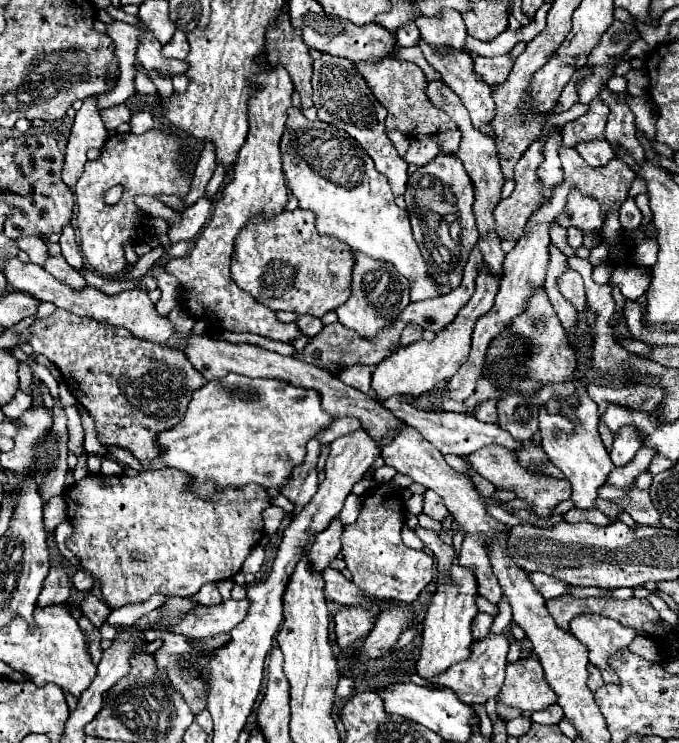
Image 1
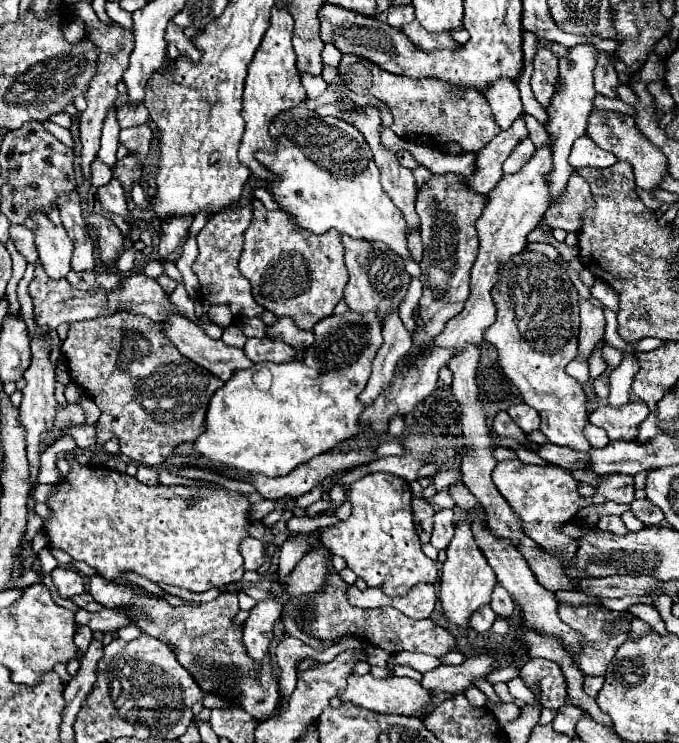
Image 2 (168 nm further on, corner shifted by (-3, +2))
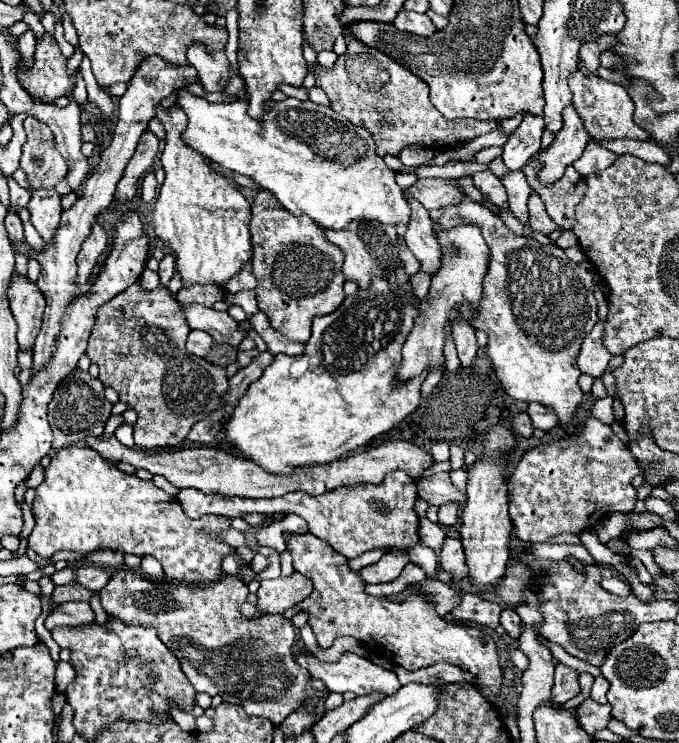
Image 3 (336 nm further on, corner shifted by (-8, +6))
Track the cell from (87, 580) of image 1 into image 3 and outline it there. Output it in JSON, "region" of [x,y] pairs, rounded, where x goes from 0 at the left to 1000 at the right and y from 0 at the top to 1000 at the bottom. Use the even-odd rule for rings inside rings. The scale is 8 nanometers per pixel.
{"region":[[[197,767],[171,770],[165,781],[147,797],[150,816],[159,826],[174,829],[186,840],[230,845],[236,861],[265,888],[268,904],[283,918],[289,931],[327,937],[339,948],[356,948],[356,953],[365,961],[395,966],[401,974],[415,974],[421,964],[442,956],[457,939],[468,939],[468,948],[462,950],[462,961],[465,961],[465,969],[471,969],[480,961],[477,945],[486,931],[477,926],[474,915],[457,915],[457,907],[436,894],[433,878],[430,878],[430,869],[436,861],[433,840],[421,834],[418,829],[406,829],[406,832],[392,829],[386,834],[383,832],[368,834],[356,829],[351,821],[351,813],[356,813],[362,802],[365,802],[365,791],[348,775],[330,775],[312,786],[271,789],[271,786],[218,781],[206,770],[197,770]]]}

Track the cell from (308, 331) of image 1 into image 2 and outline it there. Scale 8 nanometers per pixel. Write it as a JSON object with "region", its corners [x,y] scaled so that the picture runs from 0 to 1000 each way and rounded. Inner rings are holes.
{"region":[[[411,428],[411,433],[405,439],[396,439],[396,455],[402,458],[417,458],[432,468],[452,468],[461,463],[461,444],[446,444],[434,436],[434,431],[429,428]]]}

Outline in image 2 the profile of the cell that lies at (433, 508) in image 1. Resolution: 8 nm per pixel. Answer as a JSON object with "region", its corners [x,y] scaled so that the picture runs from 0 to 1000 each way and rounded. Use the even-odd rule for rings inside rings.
{"region":[[[649,684],[641,689],[641,705],[638,705],[638,719],[635,719],[635,732],[649,740],[658,738],[667,721],[667,694],[670,689],[661,684]]]}

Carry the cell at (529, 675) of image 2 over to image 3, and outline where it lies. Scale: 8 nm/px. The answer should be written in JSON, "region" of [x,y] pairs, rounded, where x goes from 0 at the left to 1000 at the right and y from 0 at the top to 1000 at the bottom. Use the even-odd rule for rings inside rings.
{"region":[[[822,894],[819,896],[819,918],[816,918],[816,926],[813,926],[813,942],[819,948],[831,948],[851,934],[854,934],[851,904],[845,899]]]}

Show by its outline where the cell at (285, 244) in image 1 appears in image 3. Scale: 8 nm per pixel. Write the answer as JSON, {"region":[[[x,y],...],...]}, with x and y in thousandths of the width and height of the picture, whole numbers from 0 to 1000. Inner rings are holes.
{"region":[[[383,256],[374,266],[365,310],[374,331],[371,361],[380,377],[377,385],[380,415],[395,425],[401,441],[406,441],[412,450],[418,450],[433,460],[451,463],[459,444],[459,428],[468,423],[486,423],[507,406],[507,390],[504,390],[510,380],[504,369],[507,339],[477,320],[477,310],[471,310],[465,299],[459,299],[454,291],[442,291],[442,293],[430,291],[424,283],[412,277],[412,272],[398,258],[389,256]]]}

